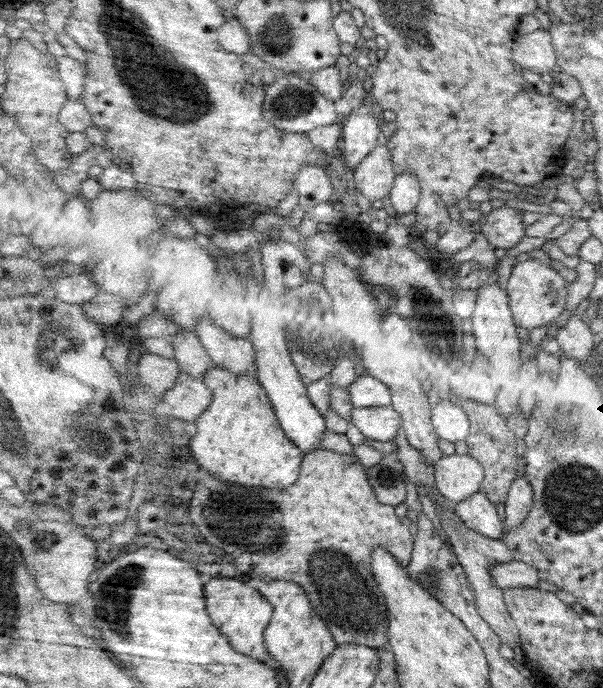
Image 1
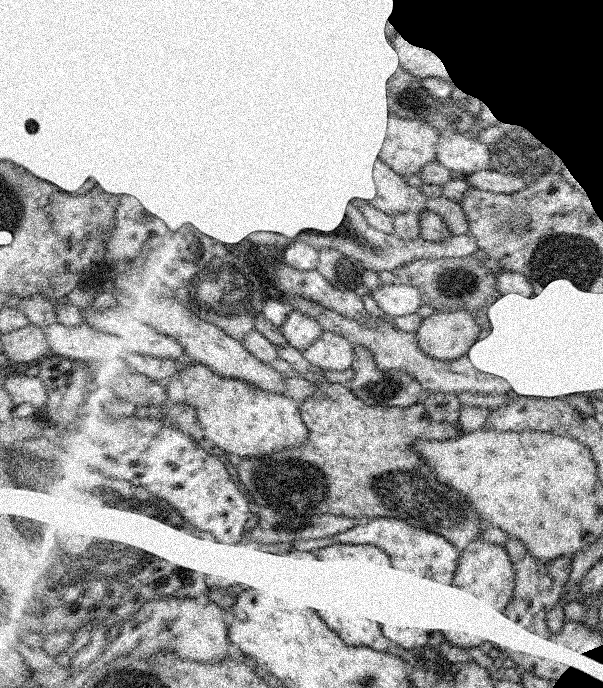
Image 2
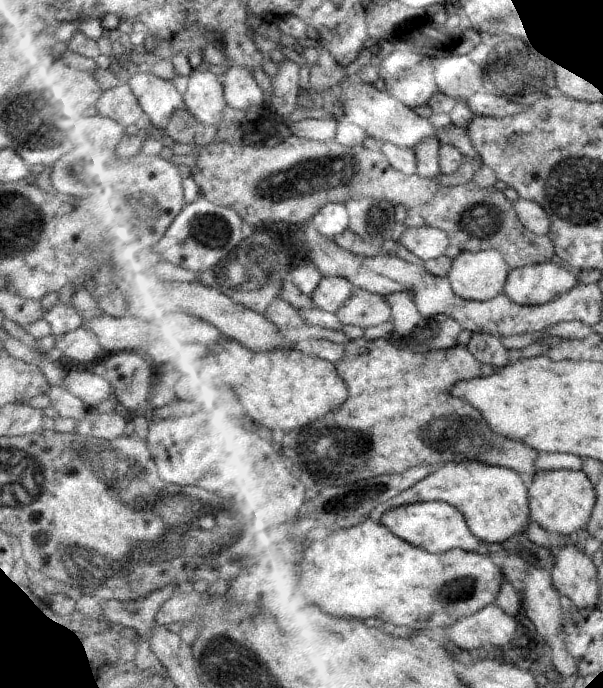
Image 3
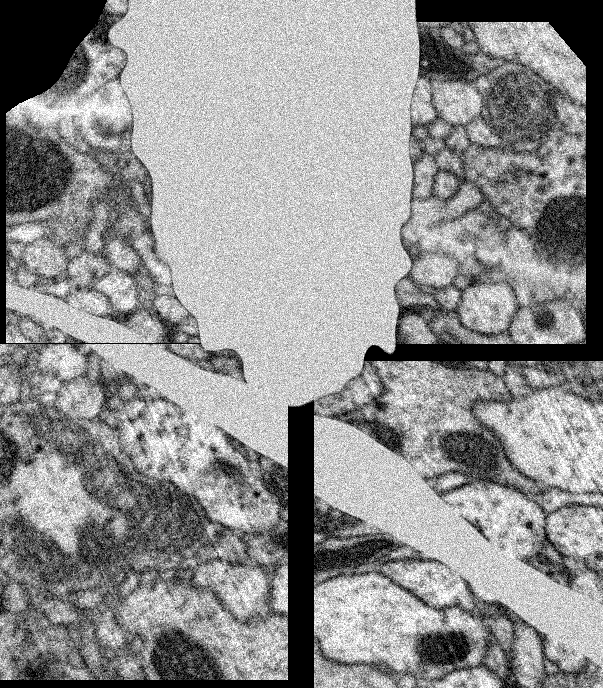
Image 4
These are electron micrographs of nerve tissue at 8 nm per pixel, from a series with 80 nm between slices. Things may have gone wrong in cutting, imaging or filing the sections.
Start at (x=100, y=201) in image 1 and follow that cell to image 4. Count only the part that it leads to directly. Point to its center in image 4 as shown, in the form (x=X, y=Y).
(x=92, y=302)

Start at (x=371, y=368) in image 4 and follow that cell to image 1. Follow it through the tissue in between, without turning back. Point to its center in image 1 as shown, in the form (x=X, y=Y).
(x=239, y=441)

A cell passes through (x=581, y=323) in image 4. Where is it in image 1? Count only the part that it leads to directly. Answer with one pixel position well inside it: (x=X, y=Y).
(x=480, y=515)

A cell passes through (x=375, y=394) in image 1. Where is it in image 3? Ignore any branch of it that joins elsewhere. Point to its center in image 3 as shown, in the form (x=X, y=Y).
(x=332, y=292)

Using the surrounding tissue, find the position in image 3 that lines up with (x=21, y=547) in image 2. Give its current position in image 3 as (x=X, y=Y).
(x=119, y=514)

